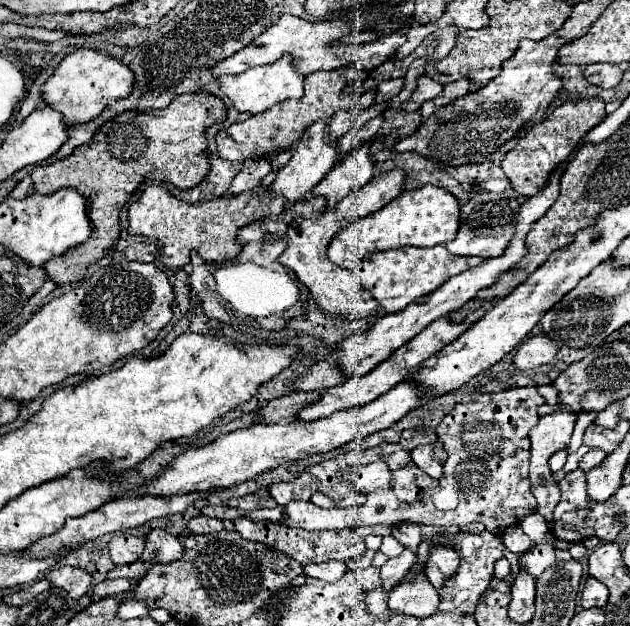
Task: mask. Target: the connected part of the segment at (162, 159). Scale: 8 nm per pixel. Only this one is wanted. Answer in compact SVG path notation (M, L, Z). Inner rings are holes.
M206 92L176 96L162 110L122 112L114 120L102 124L100 134L94 134L90 142L78 146L70 156L54 160L52 164L36 166L32 172L36 192L52 194L64 186L80 190L80 194L88 200L88 216L94 228L90 240L62 256L48 260L44 264L46 274L58 284L80 282L88 266L104 258L104 252L118 244L120 212L138 184L142 184L146 178L164 180L182 190L198 186L210 170L206 130L224 122L224 118L226 106L218 96Z

